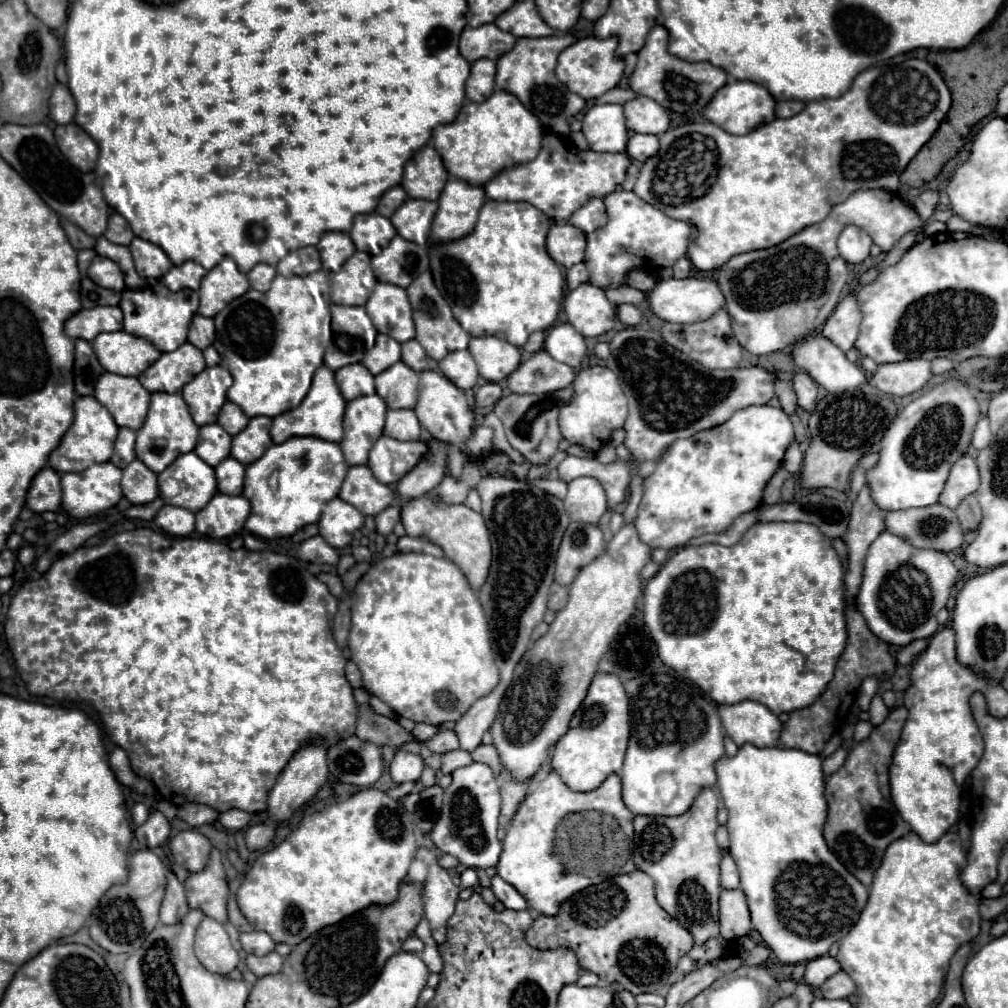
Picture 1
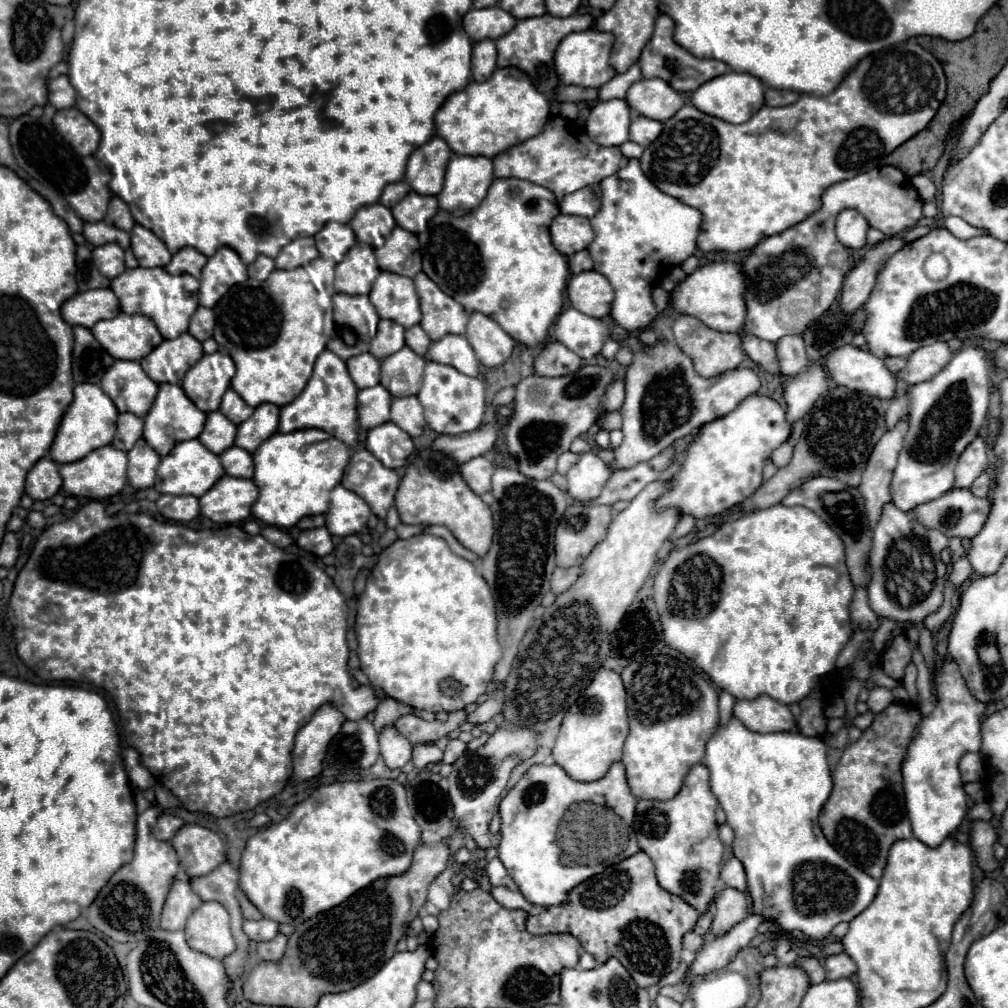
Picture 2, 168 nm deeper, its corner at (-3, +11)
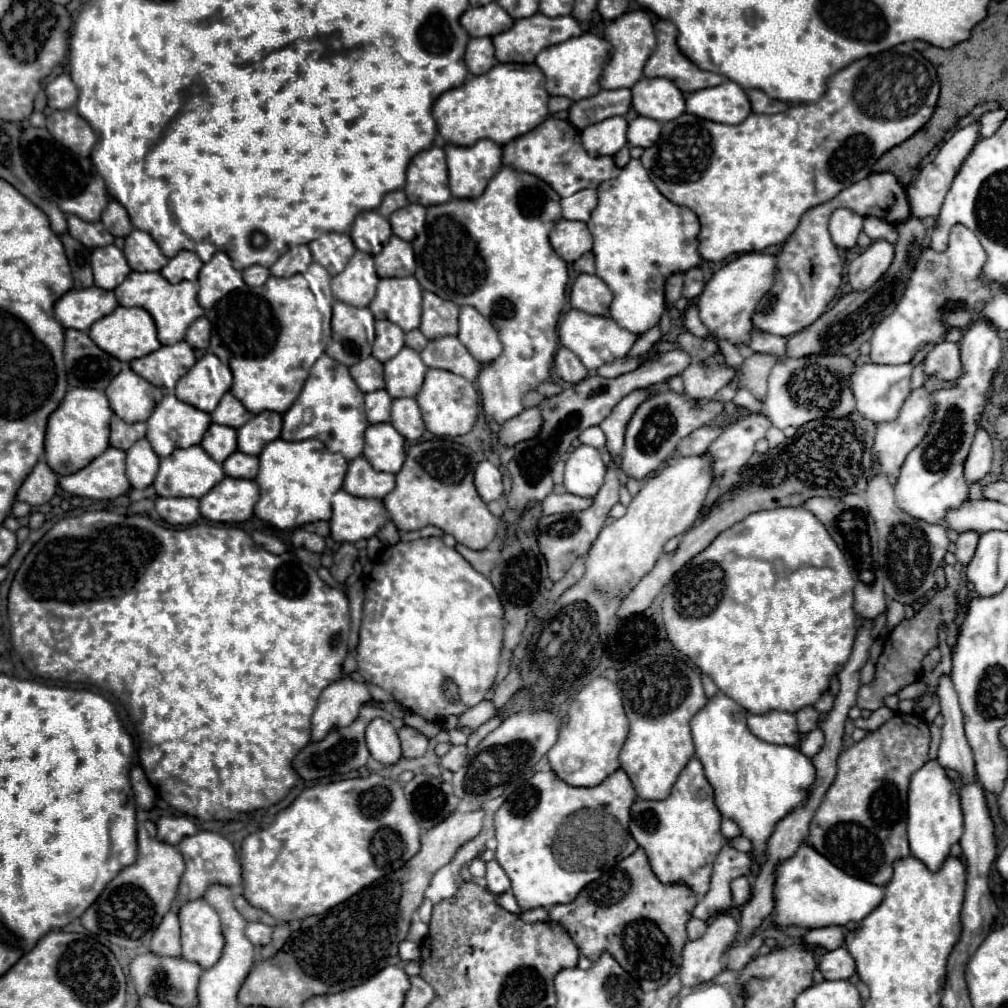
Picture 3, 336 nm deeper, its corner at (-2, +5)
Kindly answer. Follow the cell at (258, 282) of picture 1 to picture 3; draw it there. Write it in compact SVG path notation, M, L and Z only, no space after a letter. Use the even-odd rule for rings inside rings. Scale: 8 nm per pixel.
M251 266L251 268L243 270L243 280L245 280L245 284L249 284L249 286L263 286L267 278L269 278L269 268Z

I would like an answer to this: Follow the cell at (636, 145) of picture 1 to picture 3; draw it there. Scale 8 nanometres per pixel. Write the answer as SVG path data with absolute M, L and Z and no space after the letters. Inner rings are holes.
M637 116L627 128L627 142L631 146L647 148L647 146L653 146L659 140L659 134L661 134L661 124L659 122L651 120L651 118Z

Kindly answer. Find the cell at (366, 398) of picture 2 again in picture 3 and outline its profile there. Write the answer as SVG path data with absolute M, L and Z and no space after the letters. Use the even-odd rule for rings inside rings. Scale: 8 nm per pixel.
M375 390L365 394L365 412L369 424L379 424L379 422L389 422L389 412L391 412L391 396L385 390Z

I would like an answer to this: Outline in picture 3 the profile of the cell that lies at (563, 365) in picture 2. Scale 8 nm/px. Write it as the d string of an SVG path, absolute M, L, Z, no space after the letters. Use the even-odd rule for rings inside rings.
M563 346L555 354L555 372L559 378L563 378L569 384L577 384L589 374L589 370L581 364L581 360Z

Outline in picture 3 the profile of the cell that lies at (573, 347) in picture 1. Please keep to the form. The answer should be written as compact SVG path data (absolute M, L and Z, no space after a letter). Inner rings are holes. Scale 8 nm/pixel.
M569 310L565 314L565 318L561 320L561 324L559 324L559 340L561 340L561 344L565 348L569 348L573 354L577 354L577 358L583 362L583 366L587 370L597 370L601 364L613 362L615 358L625 356L631 350L631 346L635 344L637 338L639 338L637 334L619 328L615 324L615 320L611 320L611 318L591 316L591 314L579 312L579 310Z

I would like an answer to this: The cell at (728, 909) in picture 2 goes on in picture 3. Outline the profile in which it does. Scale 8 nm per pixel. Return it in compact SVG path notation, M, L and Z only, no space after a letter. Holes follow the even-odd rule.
M729 912L717 914L699 940L689 940L683 948L679 976L683 986L697 986L713 980L723 970L725 950L733 944L739 926Z

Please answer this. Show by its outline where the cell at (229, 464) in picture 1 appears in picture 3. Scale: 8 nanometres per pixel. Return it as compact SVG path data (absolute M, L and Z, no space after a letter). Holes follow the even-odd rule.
M237 450L235 454L231 454L223 462L223 470L231 478L251 478L253 480L257 476L257 470L259 470L259 458L243 454Z

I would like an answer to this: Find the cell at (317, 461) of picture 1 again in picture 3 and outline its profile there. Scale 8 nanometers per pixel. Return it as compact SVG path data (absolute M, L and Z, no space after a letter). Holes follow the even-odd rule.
M273 440L259 454L259 484L261 498L255 504L255 516L277 530L293 530L307 522L331 518L331 496L343 486L347 460L341 454L329 452L319 440L301 442Z

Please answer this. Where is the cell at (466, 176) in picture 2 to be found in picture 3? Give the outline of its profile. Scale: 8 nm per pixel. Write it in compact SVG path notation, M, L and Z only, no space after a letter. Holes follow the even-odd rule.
M479 140L469 148L445 146L449 188L453 198L477 198L501 166L501 146Z

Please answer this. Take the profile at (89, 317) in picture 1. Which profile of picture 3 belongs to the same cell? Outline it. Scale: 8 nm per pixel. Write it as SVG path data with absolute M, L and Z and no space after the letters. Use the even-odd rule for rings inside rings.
M97 286L83 290L73 288L55 302L55 320L63 328L85 332L93 322L111 314L111 310L115 310L117 306L117 298L111 290L99 290Z

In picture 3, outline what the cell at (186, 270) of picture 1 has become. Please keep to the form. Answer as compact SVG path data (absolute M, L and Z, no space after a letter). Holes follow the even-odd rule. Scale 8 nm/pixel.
M183 250L175 258L169 260L169 264L161 270L161 274L169 282L175 284L175 282L181 282L181 280L197 280L201 268L203 268L203 262L199 260L199 256L195 252Z

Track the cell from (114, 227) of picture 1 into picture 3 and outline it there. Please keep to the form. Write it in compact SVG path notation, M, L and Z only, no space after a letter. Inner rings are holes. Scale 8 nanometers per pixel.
M117 200L109 202L109 206L103 212L101 222L103 222L103 226L107 226L107 230L111 230L113 236L127 236L133 230L133 224L127 216L127 210Z

